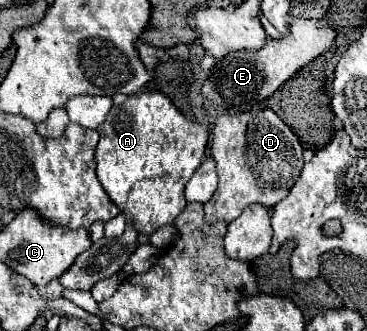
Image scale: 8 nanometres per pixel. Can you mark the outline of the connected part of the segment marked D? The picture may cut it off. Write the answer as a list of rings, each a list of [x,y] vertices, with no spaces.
[[[271,109],[217,117],[211,155],[217,163],[219,187],[205,203],[205,219],[209,225],[217,221],[231,223],[253,203],[271,209],[289,195],[303,167],[303,147],[297,135]]]

